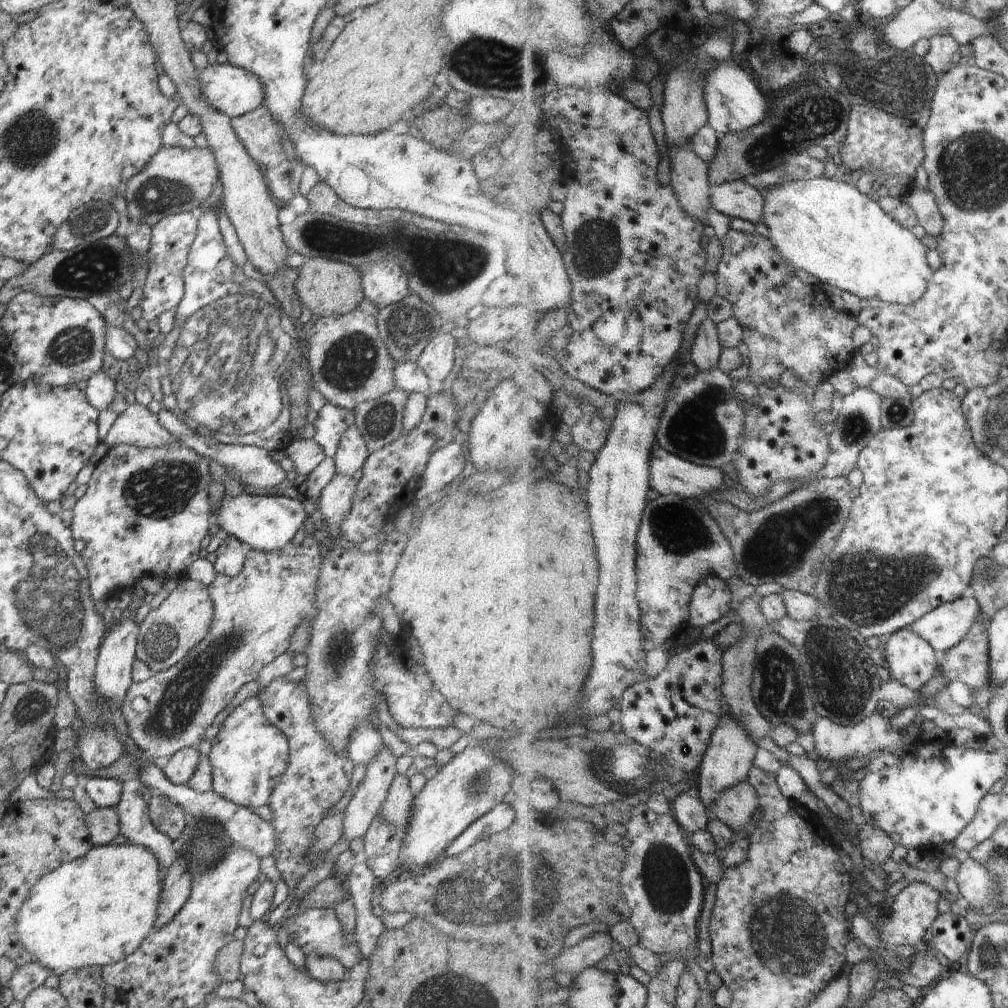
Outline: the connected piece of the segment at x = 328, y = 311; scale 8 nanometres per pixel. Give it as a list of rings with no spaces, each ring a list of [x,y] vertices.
[[[319,257],[310,258],[299,268],[295,289],[300,302],[312,312],[314,318],[347,314],[365,298],[362,292],[362,284],[360,284],[360,274],[356,269],[339,261]]]

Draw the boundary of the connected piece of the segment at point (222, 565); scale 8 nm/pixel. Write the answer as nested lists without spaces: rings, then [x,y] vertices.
[[[227,535],[216,550],[214,568],[217,574],[235,577],[240,574],[246,553],[251,549],[249,544],[240,542],[235,536]]]

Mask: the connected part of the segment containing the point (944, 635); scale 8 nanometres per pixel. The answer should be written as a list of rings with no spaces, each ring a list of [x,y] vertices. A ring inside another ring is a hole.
[[[969,592],[958,600],[943,604],[936,610],[928,613],[926,617],[916,621],[910,628],[919,632],[923,637],[932,643],[938,654],[946,656],[949,650],[958,646],[967,636],[969,630],[975,625],[975,622],[981,617],[982,606],[974,594]]]

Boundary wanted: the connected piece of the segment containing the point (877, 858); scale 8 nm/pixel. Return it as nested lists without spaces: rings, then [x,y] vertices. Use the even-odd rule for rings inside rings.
[[[866,824],[860,827],[860,850],[876,867],[888,862],[898,846],[893,836],[882,827]]]

